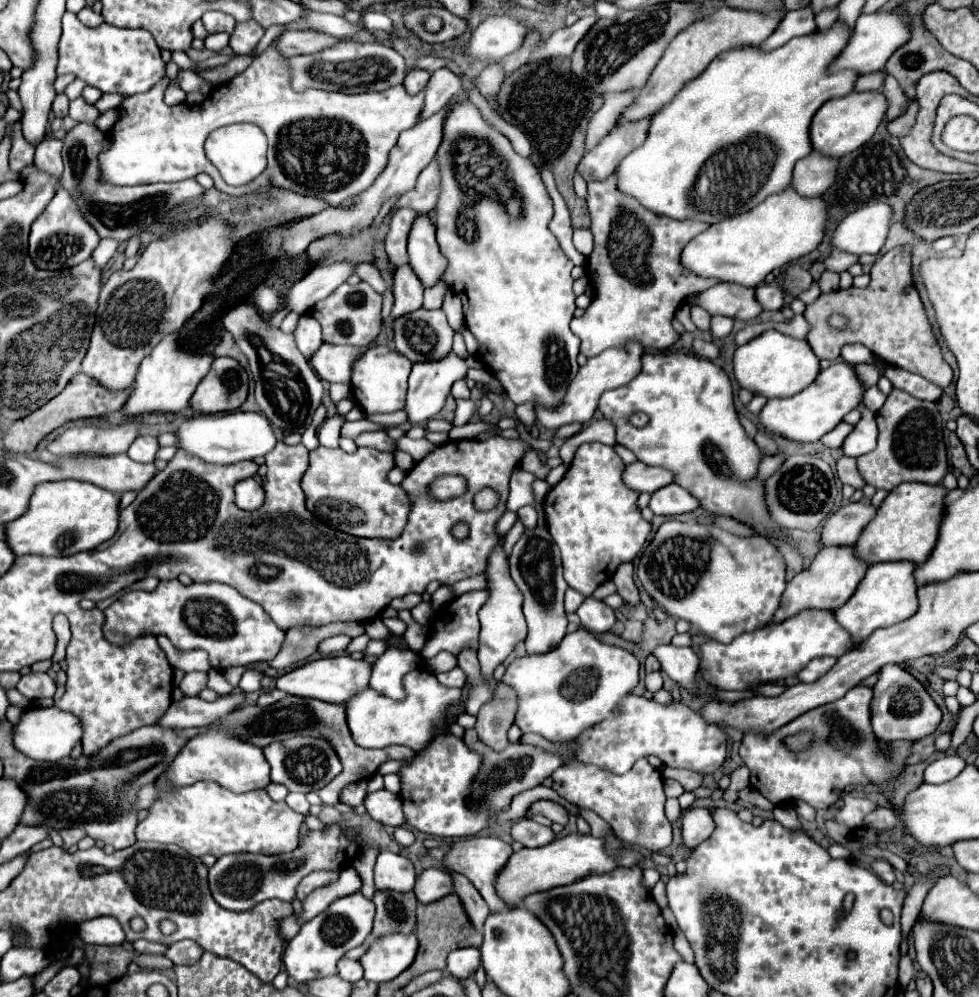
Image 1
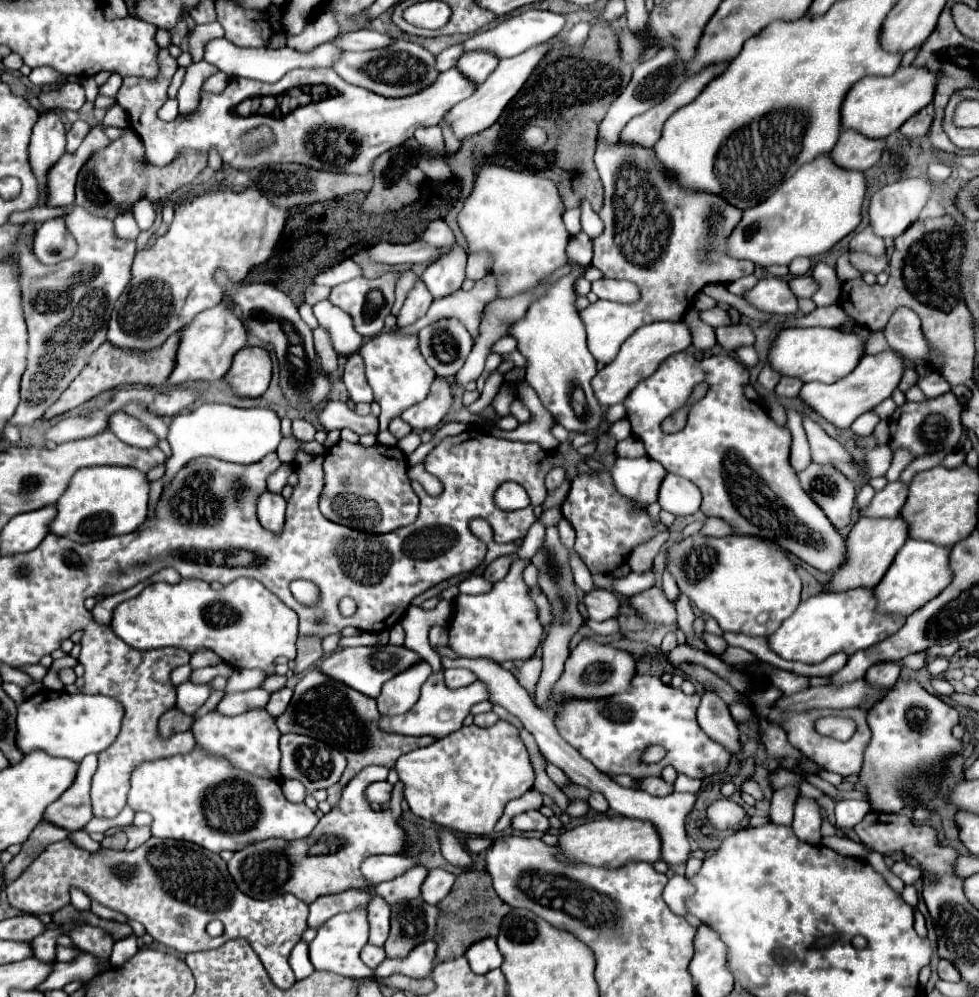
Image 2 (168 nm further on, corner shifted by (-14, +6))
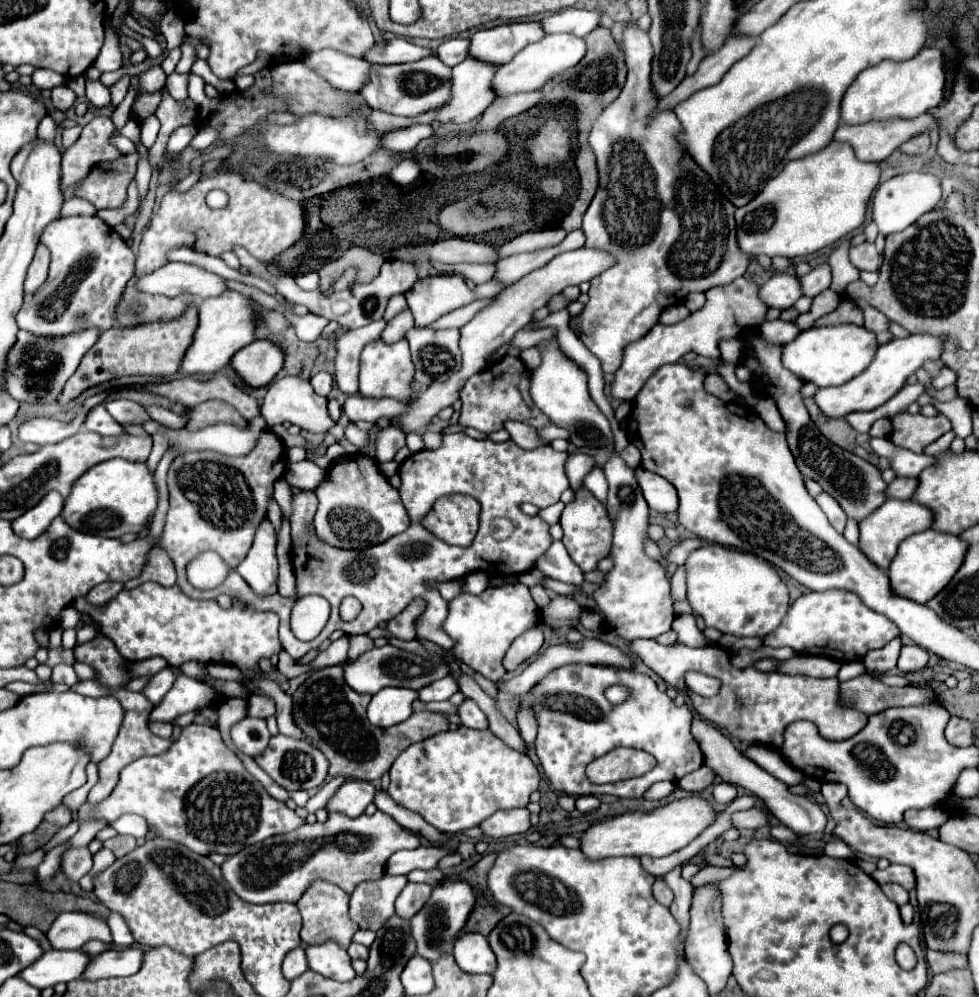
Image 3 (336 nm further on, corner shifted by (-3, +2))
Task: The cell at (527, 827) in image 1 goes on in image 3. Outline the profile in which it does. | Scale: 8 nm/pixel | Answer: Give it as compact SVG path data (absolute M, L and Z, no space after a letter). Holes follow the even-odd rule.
M509 809L509 811L499 811L491 815L483 825L483 835L487 837L509 837L517 833L525 833L531 827L529 823L529 811L523 809Z

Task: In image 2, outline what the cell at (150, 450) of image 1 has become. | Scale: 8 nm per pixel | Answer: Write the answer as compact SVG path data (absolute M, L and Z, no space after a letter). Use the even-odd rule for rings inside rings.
M122 411L110 415L108 419L108 429L114 431L114 435L118 439L122 439L128 445L134 447L142 447L142 449L150 449L154 445L158 445L158 437L154 433L150 433L146 429L146 425Z

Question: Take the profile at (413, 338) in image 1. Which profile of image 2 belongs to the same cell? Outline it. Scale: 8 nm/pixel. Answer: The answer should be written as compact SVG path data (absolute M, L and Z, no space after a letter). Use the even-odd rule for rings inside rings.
M442 319L424 327L418 335L420 351L438 377L456 375L474 343L458 319Z

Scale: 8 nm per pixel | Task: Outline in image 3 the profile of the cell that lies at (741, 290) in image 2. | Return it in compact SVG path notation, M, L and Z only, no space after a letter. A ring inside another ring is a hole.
M745 277L735 279L729 285L713 287L709 289L707 303L703 309L691 313L687 319L675 323L675 325L661 325L657 323L643 341L633 341L623 349L623 359L619 369L613 375L613 381L609 383L609 391L613 399L619 401L633 401L635 395L641 391L645 381L653 375L653 371L665 363L677 363L685 353L695 351L703 357L719 357L719 341L723 337L737 337L745 333L749 327L759 325L767 313L767 307L757 297L757 285L753 281L747 281Z

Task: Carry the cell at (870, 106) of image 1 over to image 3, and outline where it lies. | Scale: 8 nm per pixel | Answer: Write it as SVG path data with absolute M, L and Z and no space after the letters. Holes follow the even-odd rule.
M925 47L913 59L899 63L881 61L879 65L859 73L857 79L851 83L851 87L845 91L841 101L841 123L861 125L869 121L915 119L941 103L943 89L945 89L945 71L943 71L943 53L939 49Z

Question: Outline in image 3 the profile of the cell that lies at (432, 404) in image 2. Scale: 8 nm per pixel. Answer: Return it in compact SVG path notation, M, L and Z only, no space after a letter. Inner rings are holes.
M391 425L385 431L379 431L377 439L375 439L377 461L381 461L381 463L383 461L393 461L397 449L401 449L403 445L405 445L405 433L397 425Z

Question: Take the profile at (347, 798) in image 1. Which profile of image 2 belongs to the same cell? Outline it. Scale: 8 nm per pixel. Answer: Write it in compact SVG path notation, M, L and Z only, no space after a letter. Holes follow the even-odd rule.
M380 766L362 769L344 787L340 803L320 819L306 839L266 839L236 851L228 861L228 871L238 889L254 899L272 899L280 893L292 893L304 903L312 903L320 895L342 893L346 889L366 889L366 881L362 881L360 873L362 861L370 855L402 853L408 847L408 835L398 823L402 815L403 783L396 783L386 811L372 811L364 797L366 787L373 782L387 780L388 773L388 769Z

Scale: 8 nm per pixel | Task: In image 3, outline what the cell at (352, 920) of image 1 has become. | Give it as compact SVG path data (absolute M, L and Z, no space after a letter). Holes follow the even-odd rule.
M331 939L319 945L309 945L305 949L305 955L307 955L309 969L321 973L323 977L335 981L355 979L355 969L351 965L351 957L347 957L347 949Z

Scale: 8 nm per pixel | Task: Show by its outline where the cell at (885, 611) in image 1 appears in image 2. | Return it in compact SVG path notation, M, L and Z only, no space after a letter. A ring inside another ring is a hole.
M908 539L898 551L880 585L874 589L874 595L878 599L878 611L910 615L924 607L930 599L934 599L942 589L946 589L946 585L950 585L954 577L950 569L950 549L952 547L934 545L932 541Z

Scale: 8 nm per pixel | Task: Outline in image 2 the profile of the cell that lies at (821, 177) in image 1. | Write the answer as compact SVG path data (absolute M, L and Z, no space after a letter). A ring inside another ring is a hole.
M844 129L836 147L830 151L830 157L836 165L844 169L866 171L876 165L886 149L884 139L868 139L854 129Z

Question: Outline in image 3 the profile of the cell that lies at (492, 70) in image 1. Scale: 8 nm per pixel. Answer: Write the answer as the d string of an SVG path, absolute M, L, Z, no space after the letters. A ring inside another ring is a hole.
M559 33L559 35L545 35L541 41L527 45L521 49L507 65L501 65L495 75L493 75L493 93L495 101L505 99L515 93L525 93L525 91L535 91L541 89L541 85L555 77L555 73L563 73L563 69L569 69L571 65L577 65L579 59L585 55L585 41L571 35L571 33Z

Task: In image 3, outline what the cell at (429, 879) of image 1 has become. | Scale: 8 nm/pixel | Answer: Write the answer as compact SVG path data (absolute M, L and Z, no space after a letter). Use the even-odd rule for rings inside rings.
M407 883L405 889L397 897L397 903L395 903L397 911L395 913L403 919L411 919L429 901L431 891L433 891L433 887L427 883Z

